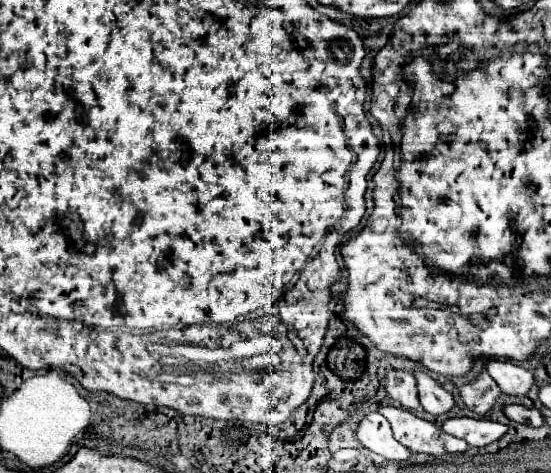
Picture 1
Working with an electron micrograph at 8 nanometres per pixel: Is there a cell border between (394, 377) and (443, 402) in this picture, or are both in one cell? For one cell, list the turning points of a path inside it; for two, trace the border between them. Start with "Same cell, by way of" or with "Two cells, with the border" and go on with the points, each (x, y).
Two cells, with the border (414, 374), (414, 377), (417, 381), (418, 397), (422, 409)

